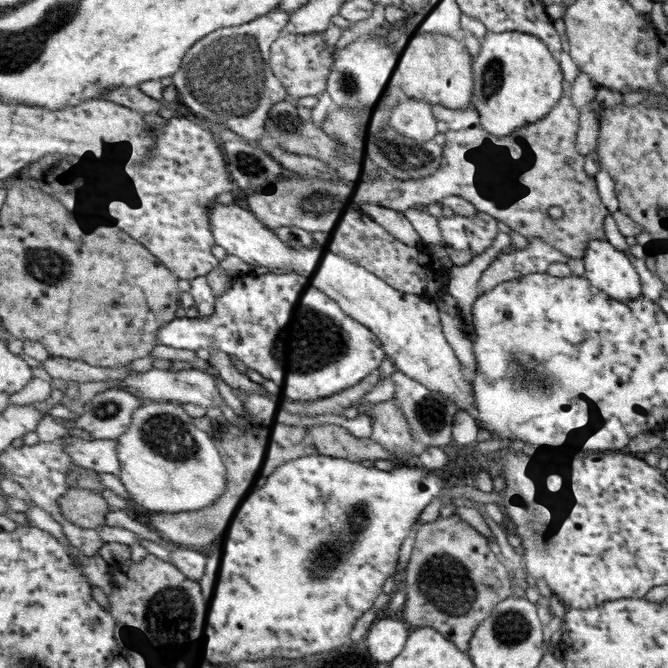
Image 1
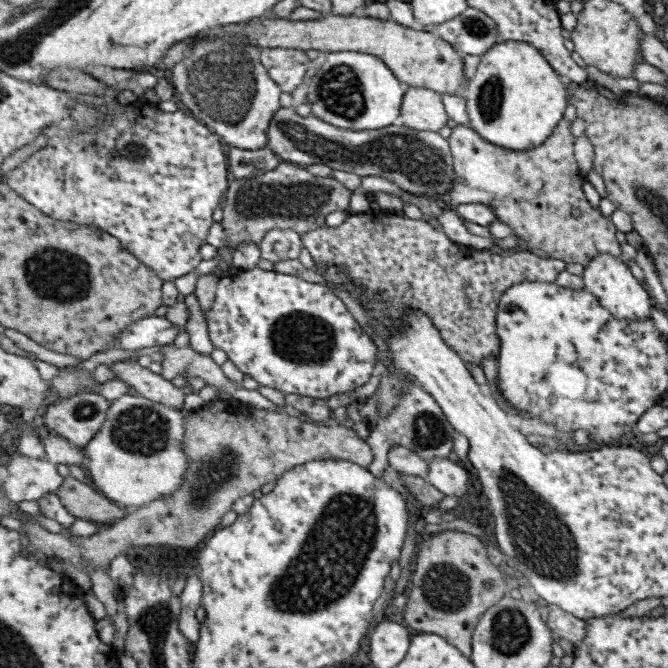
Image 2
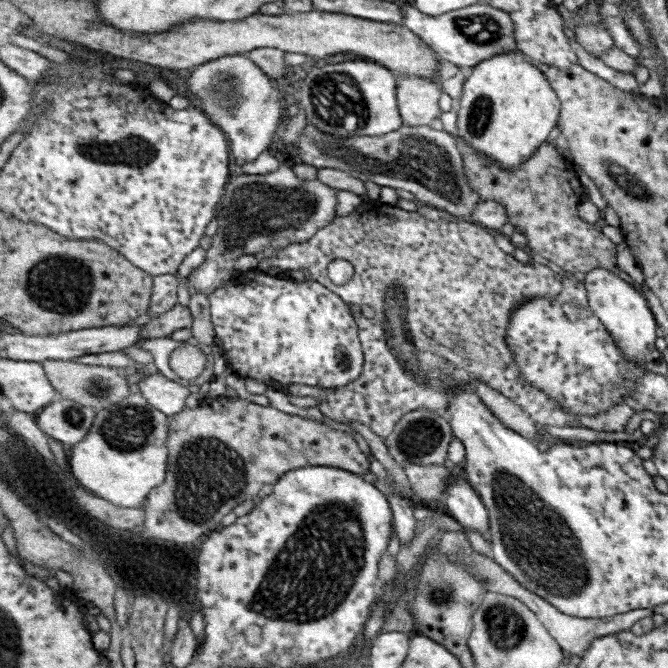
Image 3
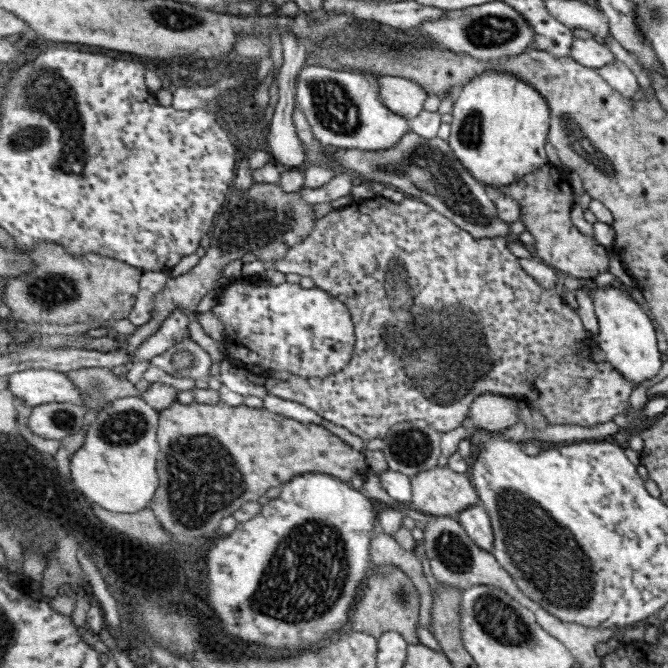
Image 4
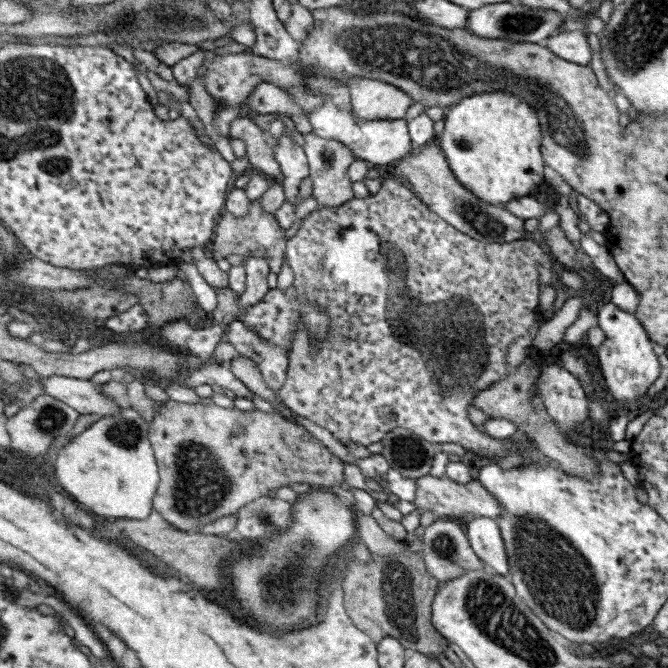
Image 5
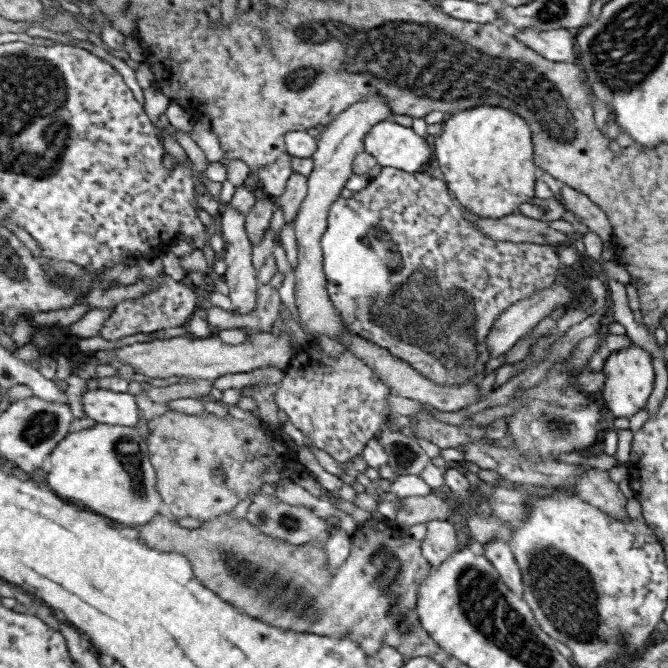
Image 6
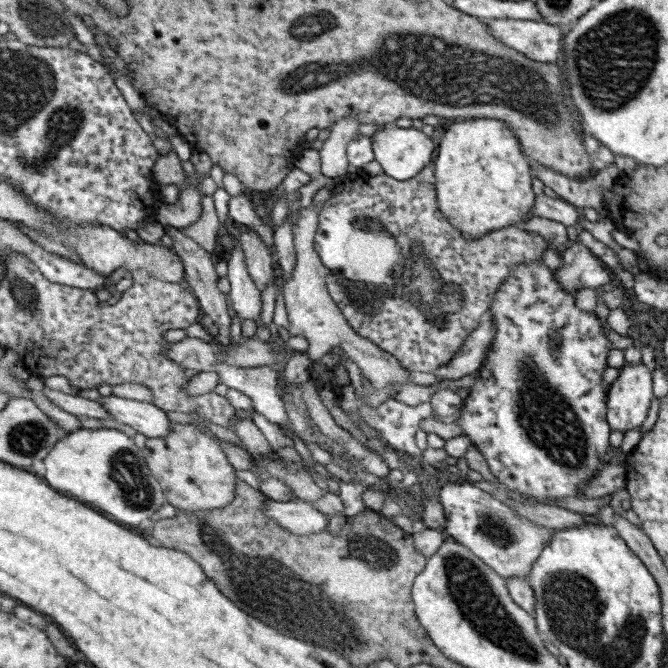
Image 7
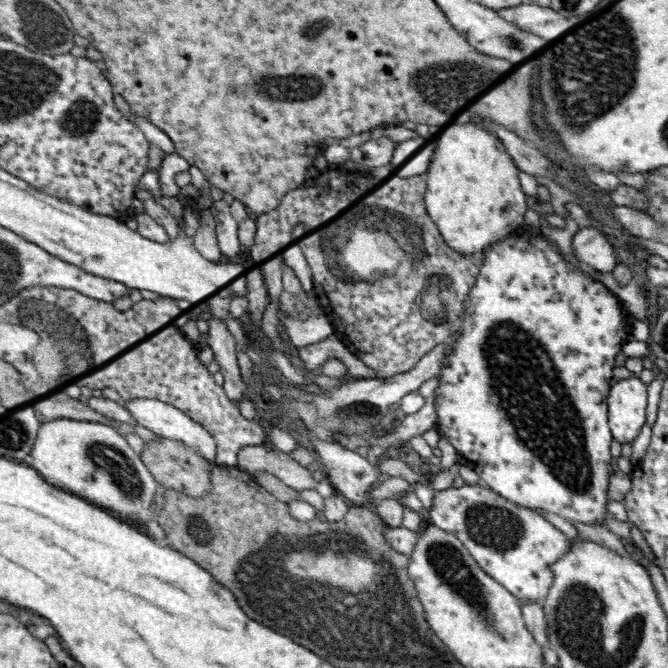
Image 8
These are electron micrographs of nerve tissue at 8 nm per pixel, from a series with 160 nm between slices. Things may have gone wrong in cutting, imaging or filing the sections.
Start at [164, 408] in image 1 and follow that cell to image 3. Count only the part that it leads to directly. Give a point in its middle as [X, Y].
[126, 455]

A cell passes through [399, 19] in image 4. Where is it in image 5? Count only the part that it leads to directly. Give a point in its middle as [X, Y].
[446, 13]

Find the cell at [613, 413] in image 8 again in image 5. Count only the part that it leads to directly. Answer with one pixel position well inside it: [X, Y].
[629, 368]

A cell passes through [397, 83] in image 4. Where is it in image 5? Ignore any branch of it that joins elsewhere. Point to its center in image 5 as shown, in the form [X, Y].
[371, 100]

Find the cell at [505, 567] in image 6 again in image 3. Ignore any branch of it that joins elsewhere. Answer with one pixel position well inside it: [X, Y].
[462, 499]

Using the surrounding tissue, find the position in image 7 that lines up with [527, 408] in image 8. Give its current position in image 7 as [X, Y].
[530, 412]

